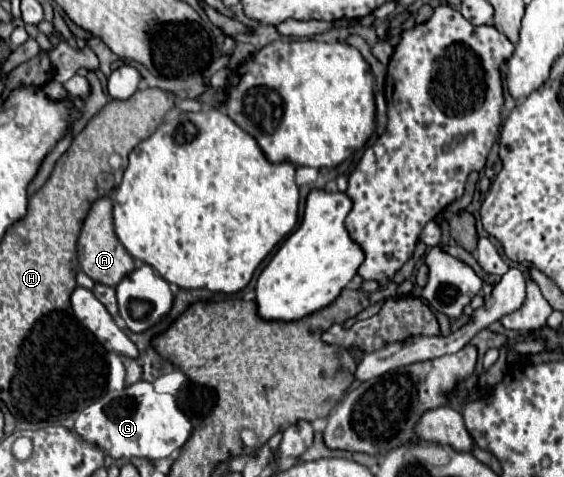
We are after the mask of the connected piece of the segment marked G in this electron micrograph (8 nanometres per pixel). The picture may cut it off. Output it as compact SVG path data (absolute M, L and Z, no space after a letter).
M136 382L118 392L108 392L94 404L86 406L74 420L74 432L90 446L100 448L114 460L166 458L180 450L190 436L190 420L178 410L174 396L154 392L150 382Z

